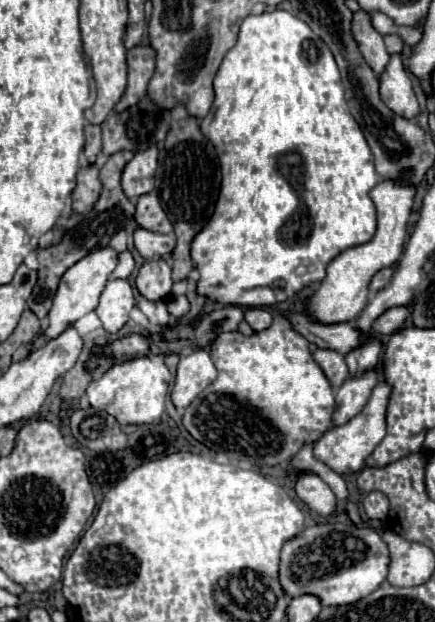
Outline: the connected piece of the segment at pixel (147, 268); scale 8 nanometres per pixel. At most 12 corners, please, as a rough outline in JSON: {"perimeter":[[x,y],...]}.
{"perimeter":[[164,259],[146,261],[136,277],[148,301],[172,293],[172,269]]}

